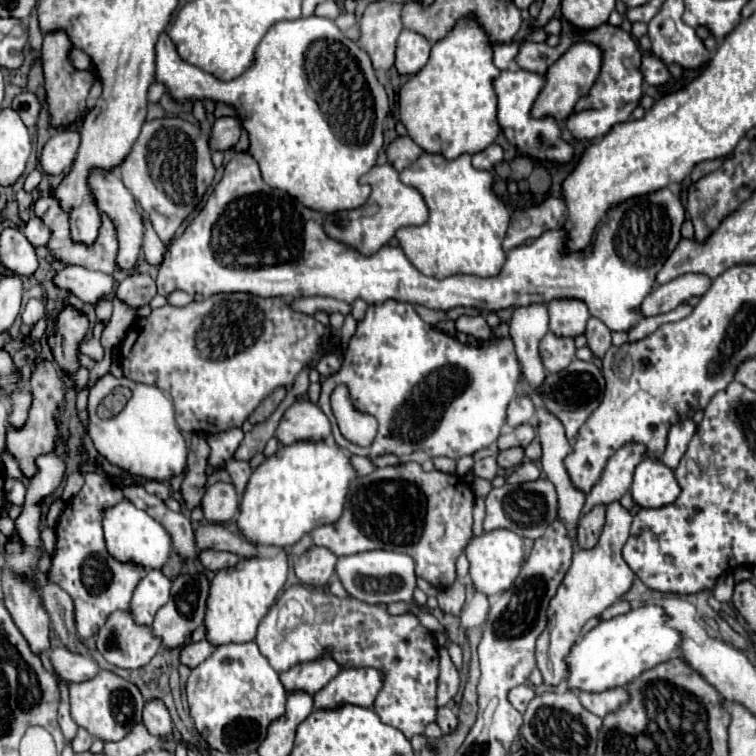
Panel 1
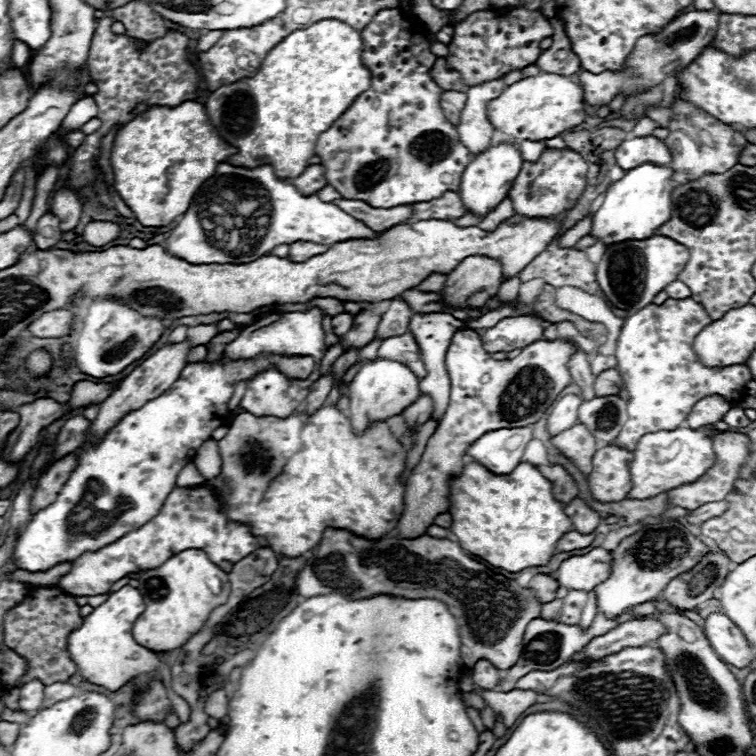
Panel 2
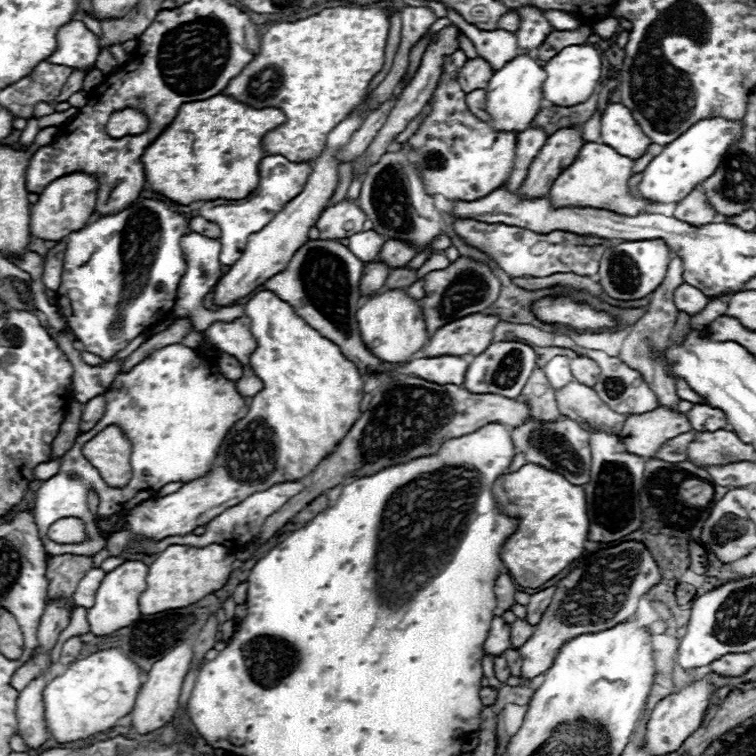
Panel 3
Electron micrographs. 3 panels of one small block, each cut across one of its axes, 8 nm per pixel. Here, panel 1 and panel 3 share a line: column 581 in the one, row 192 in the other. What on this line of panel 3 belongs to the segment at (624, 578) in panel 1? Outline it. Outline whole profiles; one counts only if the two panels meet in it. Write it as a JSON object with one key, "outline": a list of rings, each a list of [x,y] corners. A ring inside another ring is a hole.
{"outline":[[[586,142],[582,150],[578,152],[576,160],[556,178],[556,182],[550,188],[550,200],[556,206],[564,204],[580,204],[580,208],[598,208],[598,210],[610,210],[620,216],[638,216],[644,214],[648,206],[654,206],[654,202],[634,196],[628,190],[628,180],[632,176],[634,160],[628,156],[618,154],[614,148],[606,144]]]}

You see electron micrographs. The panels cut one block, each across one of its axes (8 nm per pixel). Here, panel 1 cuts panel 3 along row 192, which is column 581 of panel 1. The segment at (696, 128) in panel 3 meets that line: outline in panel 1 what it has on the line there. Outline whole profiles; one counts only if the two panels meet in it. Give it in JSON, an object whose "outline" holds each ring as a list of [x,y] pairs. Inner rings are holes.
{"outline":[[[644,604],[632,608],[626,614],[602,620],[602,624],[598,624],[582,640],[578,640],[578,644],[574,644],[568,656],[568,688],[584,692],[602,692],[608,688],[626,686],[644,670],[650,670],[670,660],[680,646],[682,634],[666,626],[666,620],[668,614],[662,610],[662,606],[656,604]]]}

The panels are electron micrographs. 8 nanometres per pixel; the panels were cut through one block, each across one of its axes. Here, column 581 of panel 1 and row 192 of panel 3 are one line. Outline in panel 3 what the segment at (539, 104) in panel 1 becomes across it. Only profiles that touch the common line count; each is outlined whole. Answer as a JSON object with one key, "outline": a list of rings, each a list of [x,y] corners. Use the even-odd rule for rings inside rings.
{"outline":[[[74,172],[48,184],[48,188],[40,192],[40,200],[30,208],[30,234],[44,240],[62,240],[68,232],[82,228],[94,214],[98,188],[98,180],[84,172]]]}

